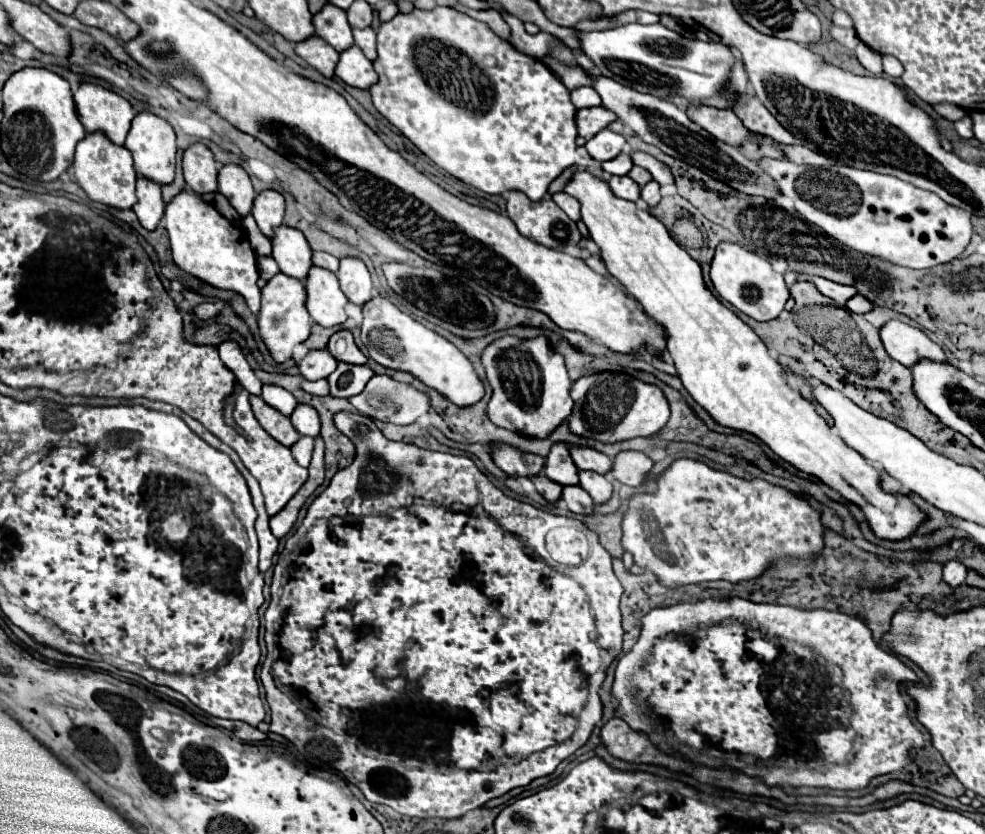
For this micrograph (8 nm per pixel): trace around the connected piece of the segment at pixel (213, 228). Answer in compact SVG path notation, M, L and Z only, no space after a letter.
M188 189L176 195L170 205L166 205L162 223L170 237L172 259L184 273L208 283L210 287L240 293L254 315L260 311L260 289L256 285L260 275L256 253L252 251L242 227L232 225L212 207L212 203L202 201L200 195Z

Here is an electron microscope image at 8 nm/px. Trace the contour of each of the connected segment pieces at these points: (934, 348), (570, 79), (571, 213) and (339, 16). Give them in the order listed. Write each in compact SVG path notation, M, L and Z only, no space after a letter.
M898 319L888 321L880 329L880 339L892 359L912 369L920 359L930 359L936 363L946 363L946 355L928 335L912 325L906 325Z
M544 57L542 59L546 65L556 75L558 75L558 79L570 89L570 91L574 91L574 89L578 89L578 87L588 87L590 85L590 79L592 79L592 71L588 71L588 69L584 69L584 67L578 67L576 65L576 69L572 69L572 65L568 67L562 67L562 63L556 59L552 59L552 57Z
M560 191L560 193L556 193L556 195L552 197L552 201L554 201L574 223L580 221L580 203L576 203L576 199L572 199L570 195L564 195L564 193Z
M328 3L320 13L316 13L314 27L316 27L316 35L322 37L326 43L330 43L338 53L354 45L352 29L348 27L346 13L336 5Z

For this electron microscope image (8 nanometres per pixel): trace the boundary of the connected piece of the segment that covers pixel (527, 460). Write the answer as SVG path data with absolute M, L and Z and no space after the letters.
M492 447L492 457L508 477L536 477L544 469L542 457L524 455L514 447Z

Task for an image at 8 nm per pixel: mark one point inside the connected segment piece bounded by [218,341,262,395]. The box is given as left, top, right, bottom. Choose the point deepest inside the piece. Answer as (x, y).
(231, 355)

